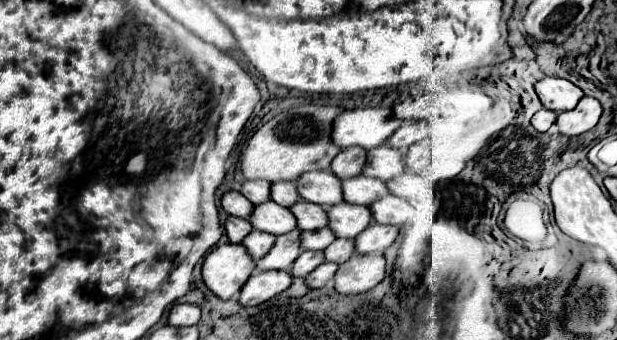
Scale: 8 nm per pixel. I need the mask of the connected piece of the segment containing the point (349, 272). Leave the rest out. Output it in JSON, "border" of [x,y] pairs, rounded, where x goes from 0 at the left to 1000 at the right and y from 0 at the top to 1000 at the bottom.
{"border":[[[574,747],[564,771],[551,776],[541,847],[551,865],[583,865],[619,829],[626,759],[619,747]]]}

